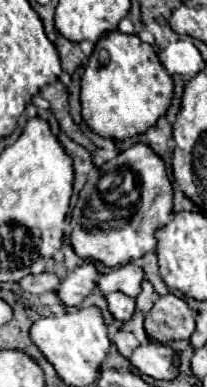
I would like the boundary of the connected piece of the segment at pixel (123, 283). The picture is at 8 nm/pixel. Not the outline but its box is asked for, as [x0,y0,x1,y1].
[96,264,144,298]

